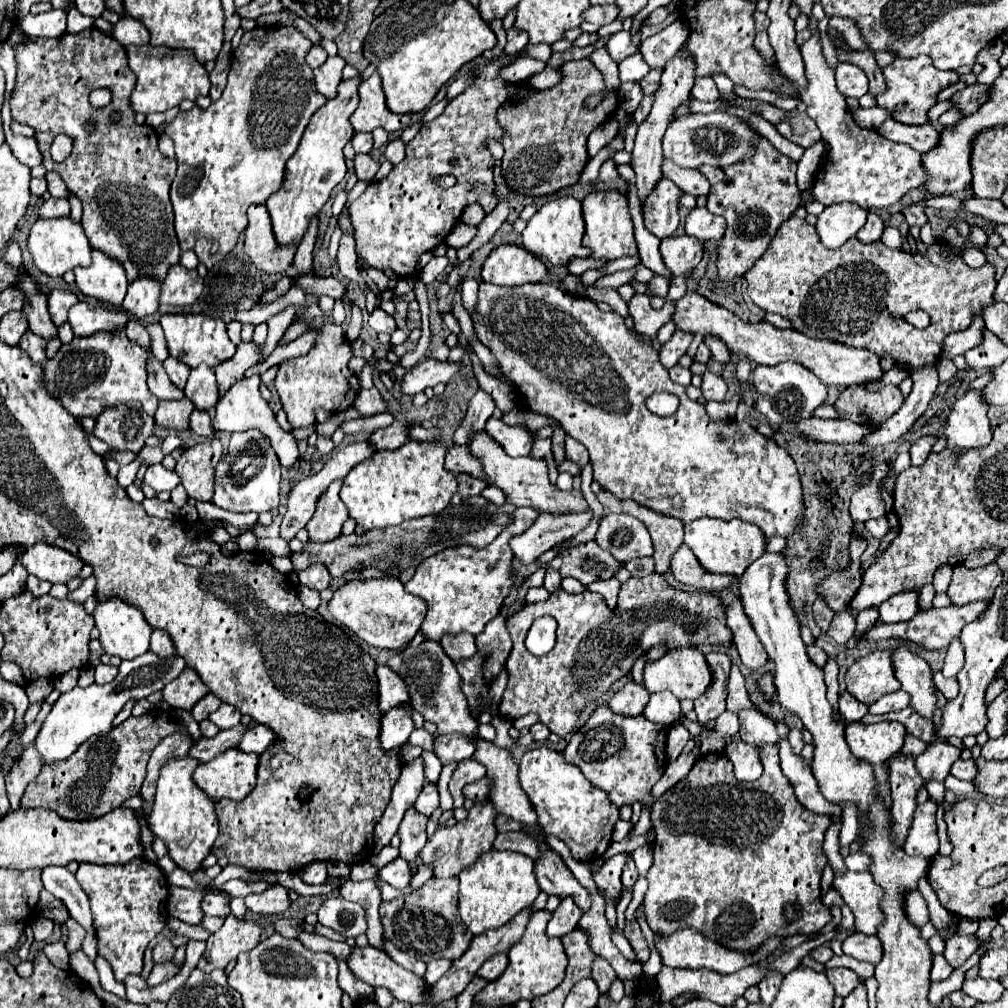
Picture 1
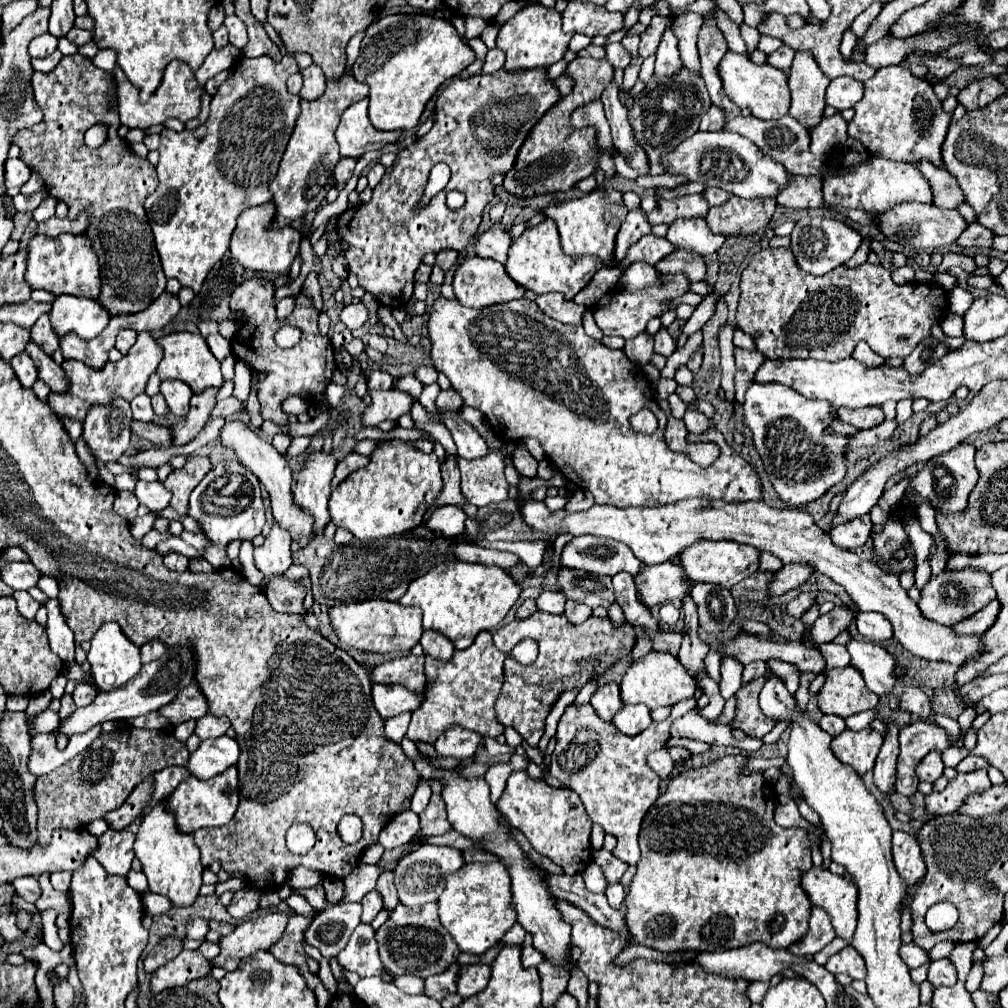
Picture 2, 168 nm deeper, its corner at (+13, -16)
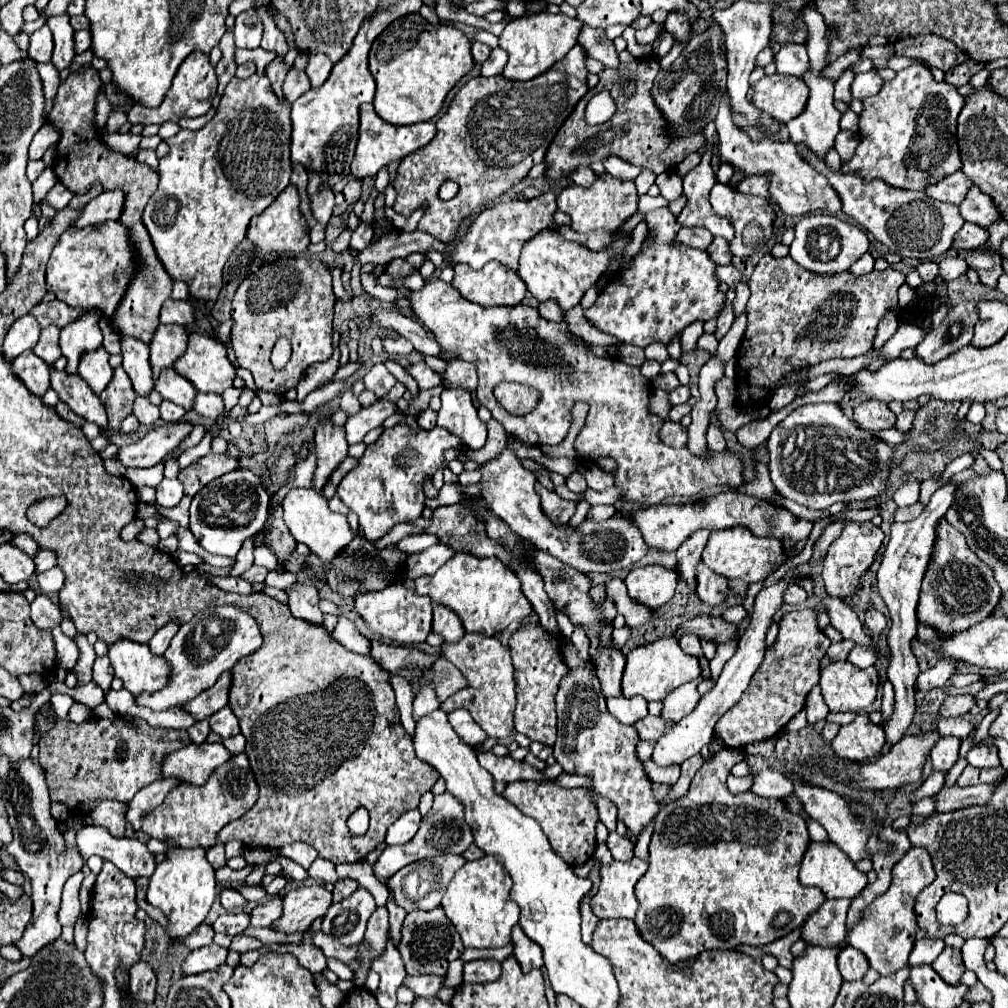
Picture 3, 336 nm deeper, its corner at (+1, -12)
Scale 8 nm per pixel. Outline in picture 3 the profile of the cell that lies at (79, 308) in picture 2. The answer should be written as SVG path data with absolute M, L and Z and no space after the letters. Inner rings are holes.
M88 310L80 320L68 324L68 328L62 328L60 332L60 350L62 356L68 360L64 368L68 374L76 374L78 362L86 352L94 352L102 346L96 316L100 316L100 312Z

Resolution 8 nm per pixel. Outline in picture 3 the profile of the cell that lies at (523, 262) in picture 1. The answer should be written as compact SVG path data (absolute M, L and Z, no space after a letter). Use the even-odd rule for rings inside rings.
M488 262L480 270L468 268L468 264L456 264L452 286L466 300L480 306L516 306L526 294L520 276L508 272L508 268L500 268L496 262Z

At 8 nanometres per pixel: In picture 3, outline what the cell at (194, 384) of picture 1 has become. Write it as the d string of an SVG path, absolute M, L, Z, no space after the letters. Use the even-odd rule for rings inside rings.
M166 368L164 372L160 372L158 380L154 382L154 390L160 392L164 400L172 400L174 404L184 406L186 410L192 408L192 402L196 396L196 390L192 388L192 384L172 368Z

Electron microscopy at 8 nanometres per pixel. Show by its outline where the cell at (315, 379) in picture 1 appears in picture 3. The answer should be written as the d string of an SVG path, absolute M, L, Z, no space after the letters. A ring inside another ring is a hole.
M282 256L270 264L260 266L254 274L250 274L236 290L232 298L232 328L230 328L230 342L236 352L236 358L244 370L252 372L252 378L258 390L264 392L288 392L296 388L300 380L300 372L304 372L310 364L326 362L332 356L332 318L334 318L334 292L332 292L332 274L328 266L324 266L314 256ZM286 336L292 344L292 358L282 370L274 370L270 362L270 352L274 342Z

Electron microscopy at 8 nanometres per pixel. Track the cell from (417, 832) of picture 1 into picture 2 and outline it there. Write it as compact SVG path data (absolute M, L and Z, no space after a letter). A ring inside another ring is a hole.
M384 870L380 874L378 884L376 884L376 890L384 898L384 908L394 910L398 906L398 892L396 892L396 886L394 886L394 872L392 870Z

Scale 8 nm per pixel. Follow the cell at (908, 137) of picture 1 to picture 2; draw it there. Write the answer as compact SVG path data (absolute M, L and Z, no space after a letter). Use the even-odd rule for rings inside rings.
M920 160L914 166L930 182L936 206L940 206L940 208L956 208L960 202L964 202L956 178L950 176L950 172L946 168L936 168L934 164L930 164L926 160Z

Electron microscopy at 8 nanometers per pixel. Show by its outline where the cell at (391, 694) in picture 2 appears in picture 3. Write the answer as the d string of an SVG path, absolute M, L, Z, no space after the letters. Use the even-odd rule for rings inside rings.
M444 656L436 660L436 668L432 670L432 680L436 680L436 692L440 696L440 702L444 702L448 696L468 686L462 672L452 662L444 660Z

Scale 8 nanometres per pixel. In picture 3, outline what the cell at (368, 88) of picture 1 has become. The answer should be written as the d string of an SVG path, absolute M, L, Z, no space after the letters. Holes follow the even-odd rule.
M364 104L360 108L360 136L358 136L358 144L356 144L356 152L354 152L354 160L352 160L352 176L358 178L372 178L376 176L382 168L388 168L392 162L412 154L414 150L426 146L436 134L436 126L434 122L418 122L418 124L410 124L410 126L394 126L388 124L386 120L382 120L372 104Z

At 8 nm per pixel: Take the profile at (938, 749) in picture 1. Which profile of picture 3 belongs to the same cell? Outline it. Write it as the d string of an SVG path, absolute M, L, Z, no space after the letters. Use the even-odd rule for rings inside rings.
M940 736L940 740L932 746L932 766L934 770L948 772L958 760L960 740L954 736Z

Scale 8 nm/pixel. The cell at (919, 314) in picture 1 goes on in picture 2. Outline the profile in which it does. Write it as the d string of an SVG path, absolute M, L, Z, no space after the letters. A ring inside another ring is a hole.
M858 342L858 346L854 348L854 354L852 354L858 362L866 364L866 366L880 366L880 364L886 364L886 360L882 356L878 356L870 346L868 342Z

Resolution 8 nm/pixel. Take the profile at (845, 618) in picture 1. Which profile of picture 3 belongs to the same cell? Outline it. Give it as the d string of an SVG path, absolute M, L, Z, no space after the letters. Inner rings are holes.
M858 646L850 652L848 660L858 666L858 668L868 668L868 666L874 666L876 664L876 654L872 648L864 648L864 646Z

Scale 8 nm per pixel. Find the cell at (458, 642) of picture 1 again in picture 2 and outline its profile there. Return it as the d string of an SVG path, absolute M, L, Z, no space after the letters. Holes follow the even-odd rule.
M424 632L420 638L420 644L424 648L426 656L432 656L434 660L448 662L454 654L454 646L448 638L442 638L438 632Z

